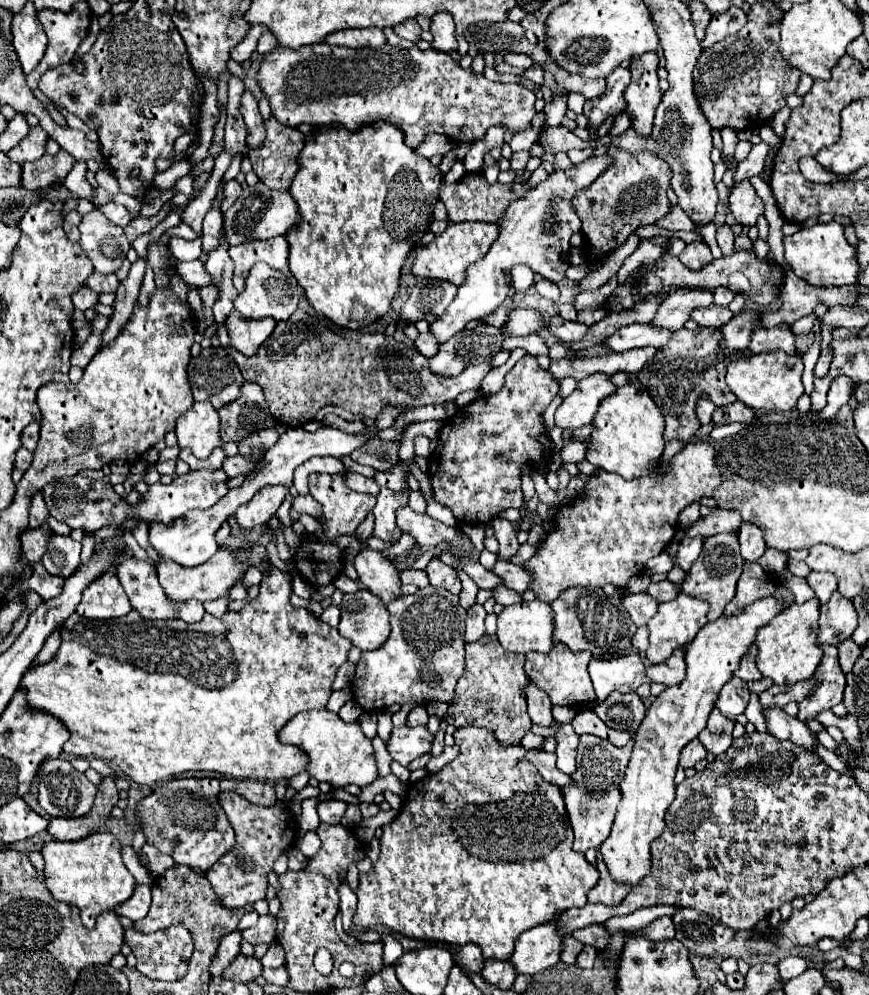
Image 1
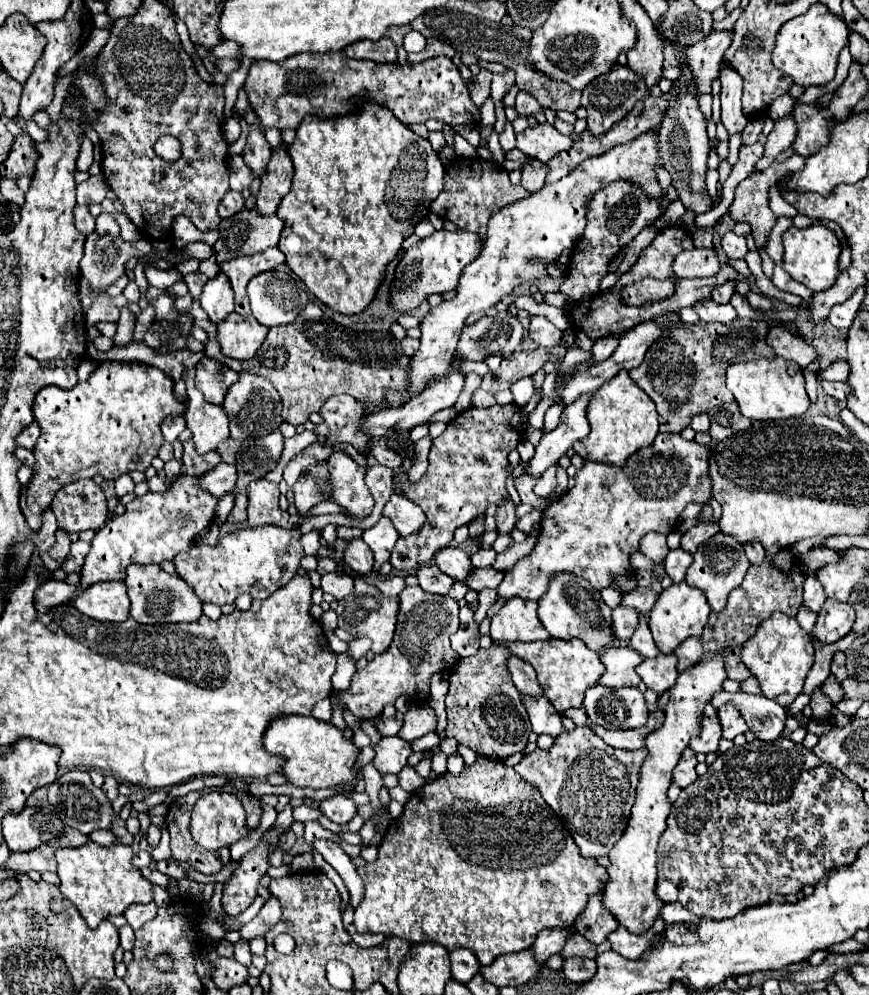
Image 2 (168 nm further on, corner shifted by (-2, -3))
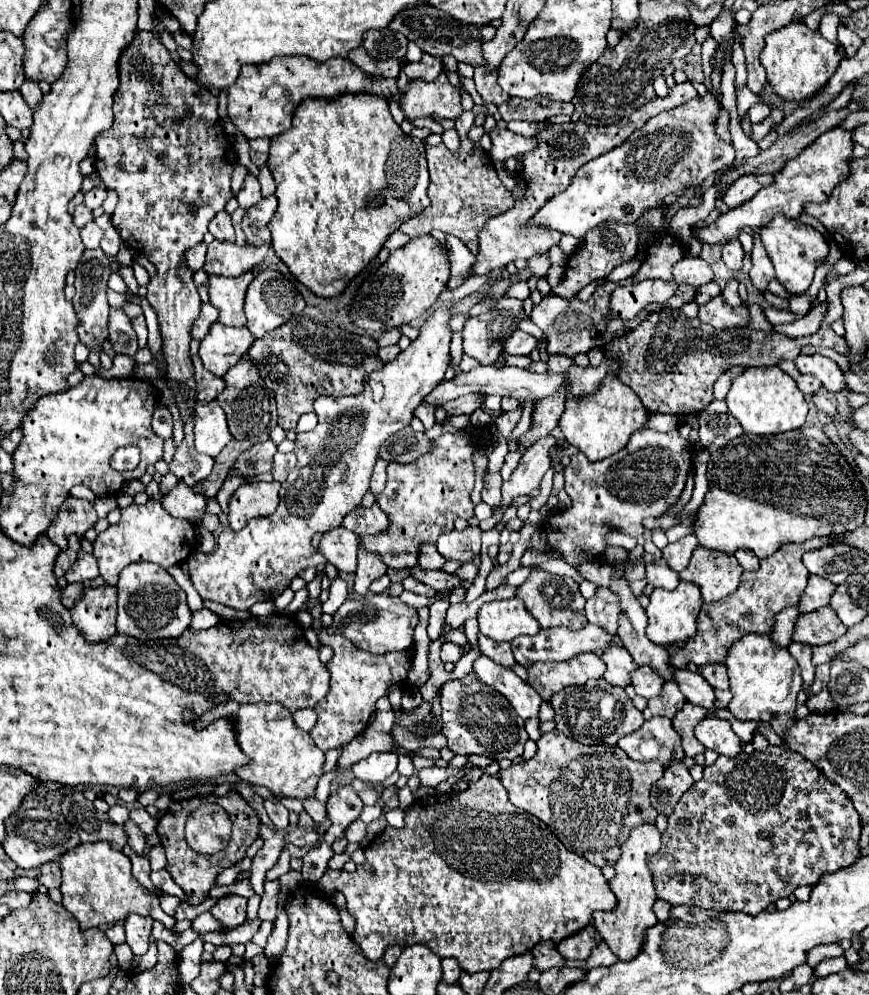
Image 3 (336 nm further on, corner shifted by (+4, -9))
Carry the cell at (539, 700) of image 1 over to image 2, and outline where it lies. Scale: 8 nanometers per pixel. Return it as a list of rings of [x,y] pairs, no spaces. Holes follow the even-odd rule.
[[[512,656],[508,660],[508,664],[510,664],[508,670],[512,674],[512,680],[514,680],[518,692],[526,694],[530,698],[538,698],[542,694],[542,690],[540,690],[540,684],[536,680],[536,672],[532,670],[532,666],[528,666],[528,662],[520,660],[518,656]]]

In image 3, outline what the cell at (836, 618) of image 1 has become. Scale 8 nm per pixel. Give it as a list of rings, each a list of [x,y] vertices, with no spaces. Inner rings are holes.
[[[824,606],[798,616],[792,640],[818,646],[838,640],[842,634],[846,634],[846,630],[848,628],[838,620],[838,616],[834,616],[834,610],[830,606]]]

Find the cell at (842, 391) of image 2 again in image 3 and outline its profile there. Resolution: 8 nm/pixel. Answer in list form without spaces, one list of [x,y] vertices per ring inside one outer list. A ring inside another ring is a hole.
[[[800,376],[798,380],[796,380],[796,384],[798,384],[798,388],[808,396],[808,394],[814,394],[818,388],[822,388],[822,384],[818,384],[818,380],[816,378],[812,378],[812,376]]]

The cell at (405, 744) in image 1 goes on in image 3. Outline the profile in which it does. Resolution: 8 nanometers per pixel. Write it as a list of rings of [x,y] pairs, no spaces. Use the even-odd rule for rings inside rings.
[[[374,752],[368,758],[356,762],[352,766],[352,774],[358,780],[378,784],[378,782],[384,782],[396,770],[396,764],[398,764],[398,754],[394,754],[394,752],[392,754],[390,752],[380,752],[380,754]]]

